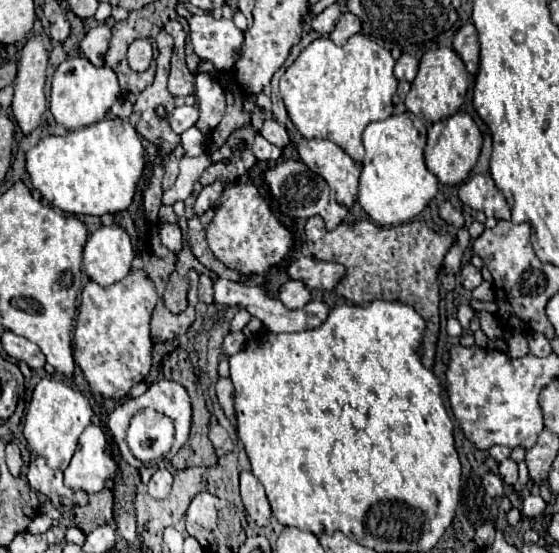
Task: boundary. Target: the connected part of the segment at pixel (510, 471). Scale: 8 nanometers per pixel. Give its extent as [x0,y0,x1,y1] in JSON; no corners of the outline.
[500,458,518,484]

